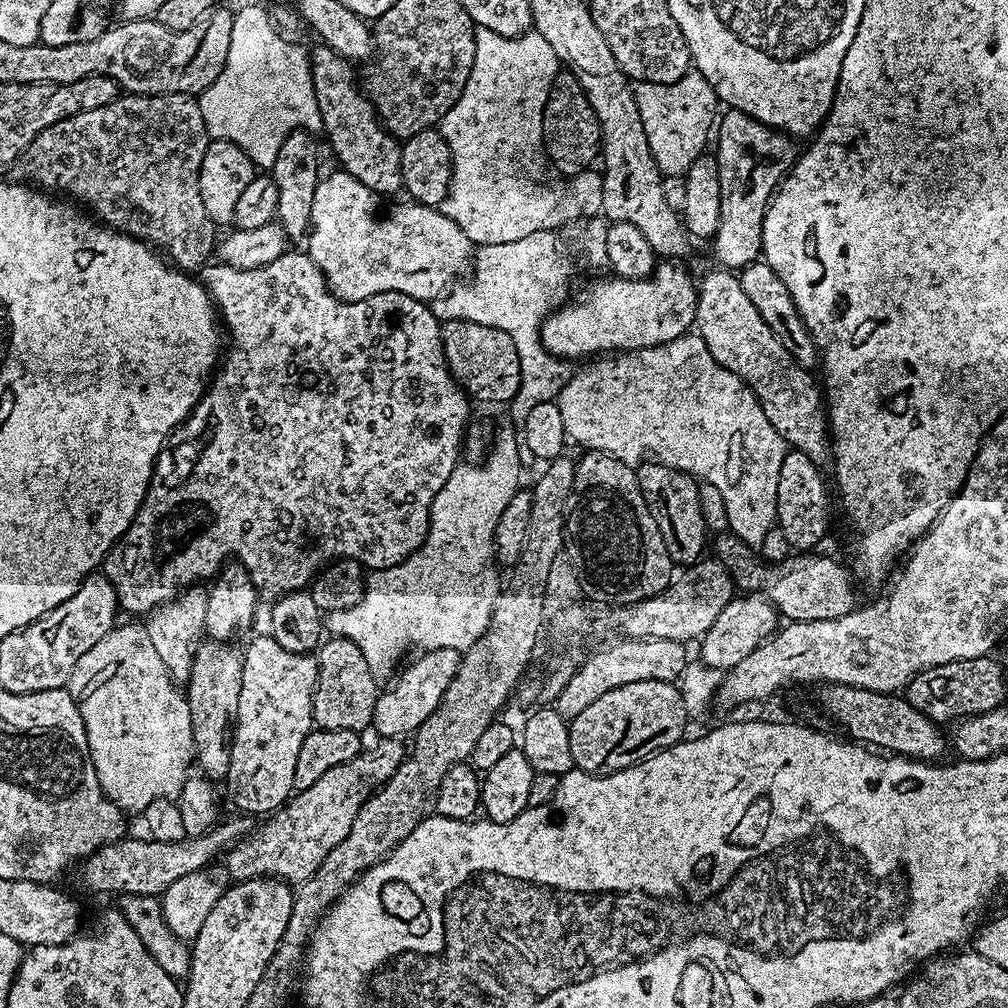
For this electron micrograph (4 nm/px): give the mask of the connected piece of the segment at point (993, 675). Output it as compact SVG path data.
M979 656L942 666L924 668L912 677L906 689L906 698L915 709L939 724L948 724L965 716L976 716L1003 705L1004 674L993 657Z

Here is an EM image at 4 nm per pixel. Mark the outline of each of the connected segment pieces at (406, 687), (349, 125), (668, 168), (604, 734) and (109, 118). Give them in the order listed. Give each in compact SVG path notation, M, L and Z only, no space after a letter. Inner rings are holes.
M439 648L433 652L417 655L417 660L408 669L405 667L399 673L395 681L396 688L390 689L389 692L381 691L377 695L374 718L371 722L371 727L376 728L375 735L380 738L396 738L404 734L400 732L415 733L416 729L422 726L422 722L426 722L426 718L430 718L430 714L434 714L434 710L442 702L458 670L461 655L458 650L449 648Z
M320 50L316 60L314 56L311 61L310 67L312 88L316 92L318 120L321 125L324 123L328 144L340 163L337 165L372 192L399 193L402 188L401 145L395 136L386 131L385 125L378 119L373 105L365 95L356 92L356 84L352 81L353 65L327 50Z
M700 70L681 77L679 84L641 83L634 93L657 168L664 176L684 176L705 151L704 143L709 143L708 127L713 127L717 115L718 93Z
M643 680L642 682L630 682L626 686L618 686L614 690L606 690L602 698L590 702L582 714L568 721L568 733L570 734L570 754L573 765L579 771L593 774L611 774L621 772L623 768L629 768L632 764L639 764L648 756L660 752L663 748L673 748L685 739L690 715L683 704L683 694L679 687L670 680Z
M124 94L98 110L86 110L42 130L13 162L10 176L15 183L39 186L85 209L88 207L87 211L99 223L141 240L167 257L179 271L192 274L213 259L218 243L218 226L210 214L206 214L200 193L200 167L209 143L199 99L191 95Z

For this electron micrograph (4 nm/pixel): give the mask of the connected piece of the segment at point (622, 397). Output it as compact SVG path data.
M685 334L668 344L639 348L592 363L596 362L573 380L571 377L559 392L558 403L567 439L581 444L581 449L623 454L632 462L644 458L639 456L647 452L653 452L659 463L678 468L681 472L704 475L707 483L718 486L722 502L726 502L732 535L745 540L749 546L762 543L776 524L778 470L782 466L786 445L778 430L770 426L766 414L762 414L762 406L758 406L755 394L730 374L730 370L714 362L699 334Z

